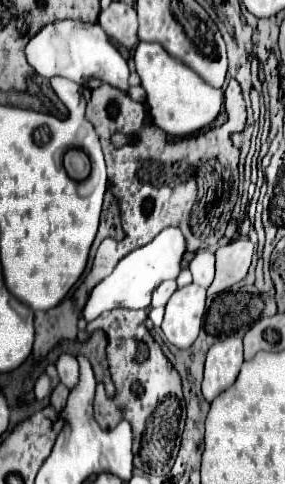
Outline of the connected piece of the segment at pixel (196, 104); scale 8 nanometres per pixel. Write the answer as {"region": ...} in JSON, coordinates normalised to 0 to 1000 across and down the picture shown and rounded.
{"region":[[[488,89],[467,105],[474,147],[495,163],[495,180],[516,192],[516,221],[537,258],[593,279],[670,279],[740,258],[782,209],[782,184],[733,180],[677,143],[649,138],[628,122],[607,122],[558,89]]]}

